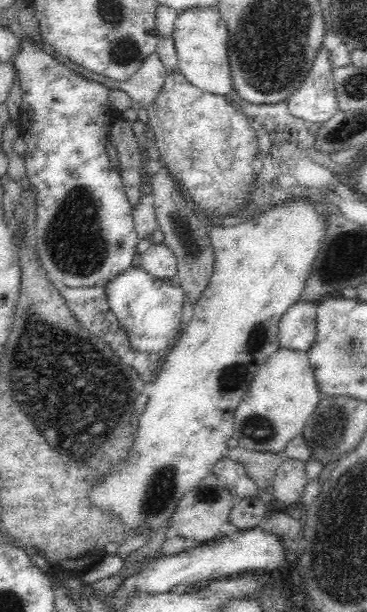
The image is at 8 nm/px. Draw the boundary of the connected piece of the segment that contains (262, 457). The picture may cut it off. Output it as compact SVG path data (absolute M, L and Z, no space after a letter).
M242 446L230 449L227 458L243 464L258 488L266 491L270 489L276 470L286 459L282 454L259 452Z

